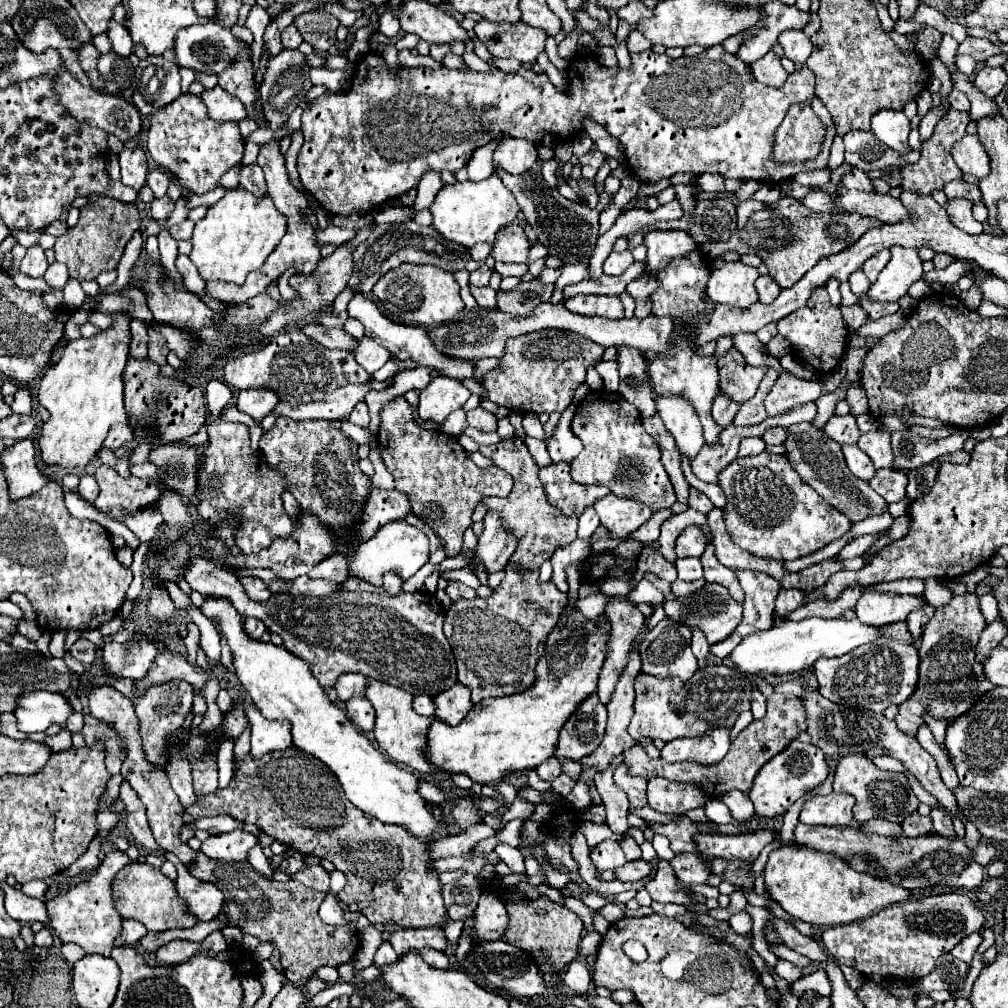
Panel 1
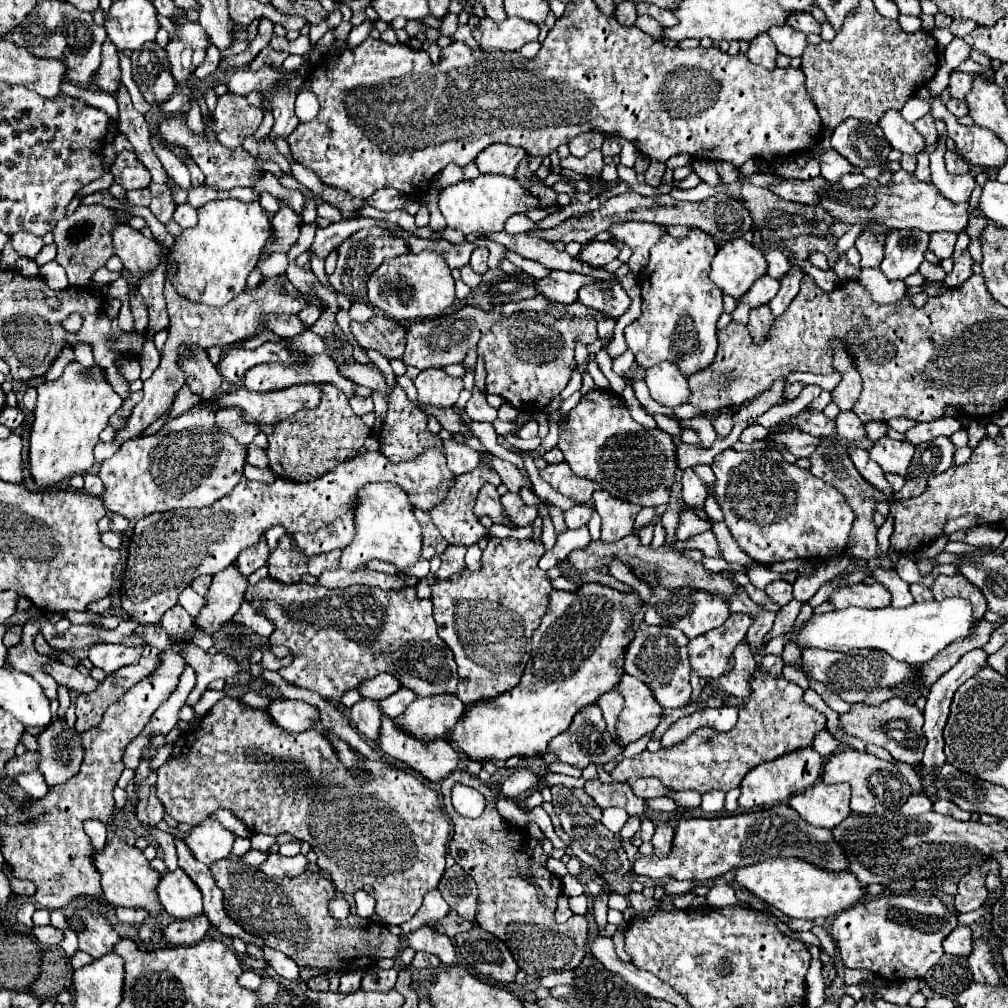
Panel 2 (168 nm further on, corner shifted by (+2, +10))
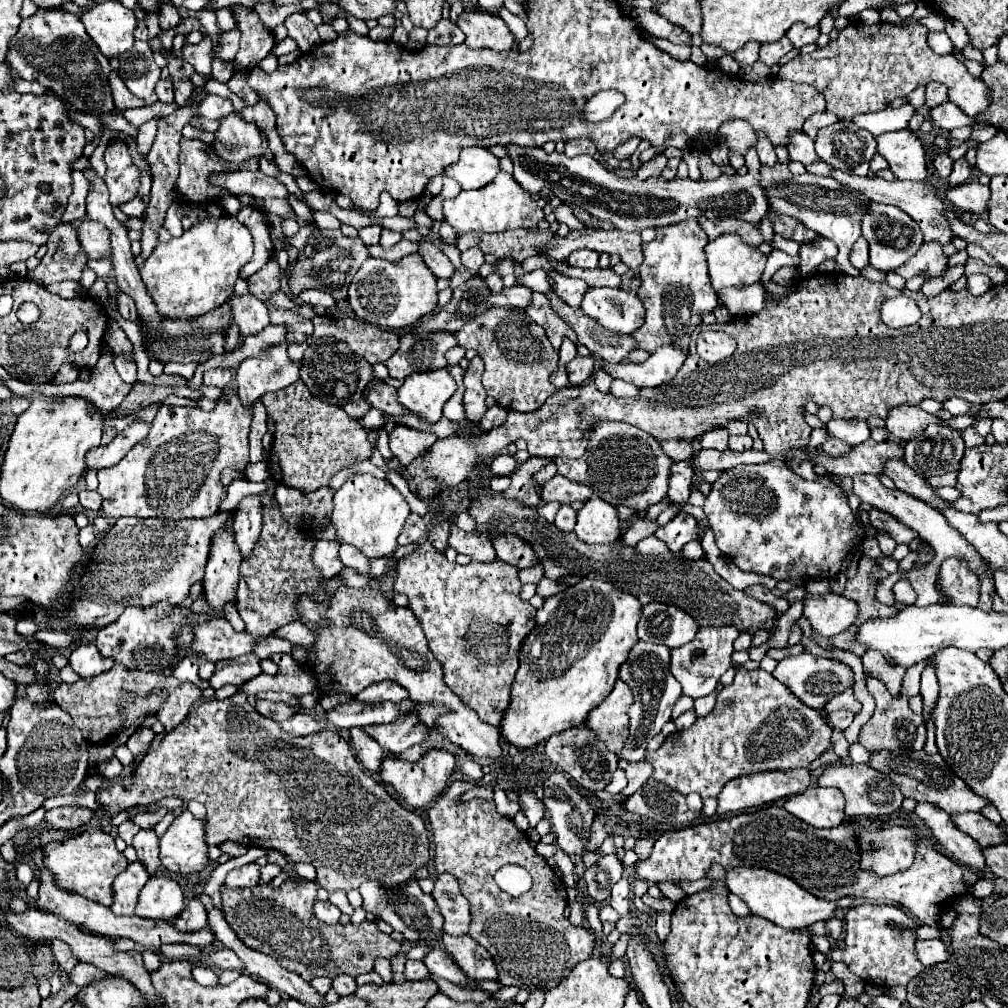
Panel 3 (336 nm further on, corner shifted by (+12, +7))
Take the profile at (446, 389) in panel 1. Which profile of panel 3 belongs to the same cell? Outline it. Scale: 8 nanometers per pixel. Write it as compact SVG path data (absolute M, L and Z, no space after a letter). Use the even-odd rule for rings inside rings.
M447 369L411 373L399 387L397 399L409 411L417 413L429 423L435 423L441 419L443 405L455 393L455 389L457 385L447 373Z

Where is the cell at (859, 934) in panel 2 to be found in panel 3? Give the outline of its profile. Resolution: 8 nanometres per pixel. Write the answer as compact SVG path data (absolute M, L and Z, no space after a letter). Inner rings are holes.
M863 903L847 909L843 917L843 941L847 949L837 953L837 961L843 961L851 973L865 983L877 987L907 985L925 967L915 957L915 929L919 921L909 917L901 907L887 903Z

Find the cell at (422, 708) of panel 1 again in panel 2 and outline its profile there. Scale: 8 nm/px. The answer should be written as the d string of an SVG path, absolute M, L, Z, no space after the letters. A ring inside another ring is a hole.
M401 687L397 694L385 698L379 702L379 710L389 716L389 718L395 718L405 711L405 708L413 701L417 695L408 688Z

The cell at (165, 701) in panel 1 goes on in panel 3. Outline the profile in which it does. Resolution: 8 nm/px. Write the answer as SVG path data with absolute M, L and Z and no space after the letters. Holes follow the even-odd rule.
M141 829L135 837L133 837L133 847L137 851L139 861L147 867L147 871L151 875L157 873L161 861L159 861L159 837L155 835L153 829Z

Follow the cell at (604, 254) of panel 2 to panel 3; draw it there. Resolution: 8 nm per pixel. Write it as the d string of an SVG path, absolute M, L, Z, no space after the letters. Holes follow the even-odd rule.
M579 249L567 257L567 263L573 267L595 269L595 267L599 267L599 253L591 251L591 249Z

